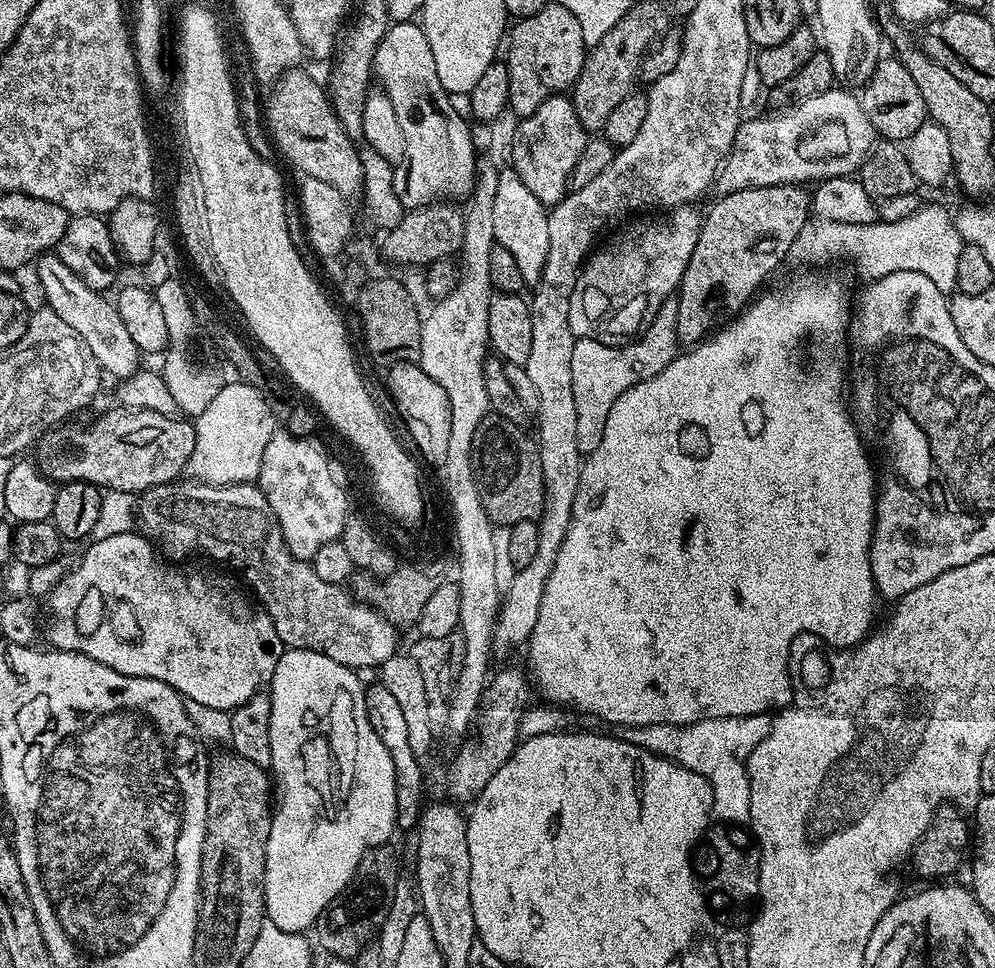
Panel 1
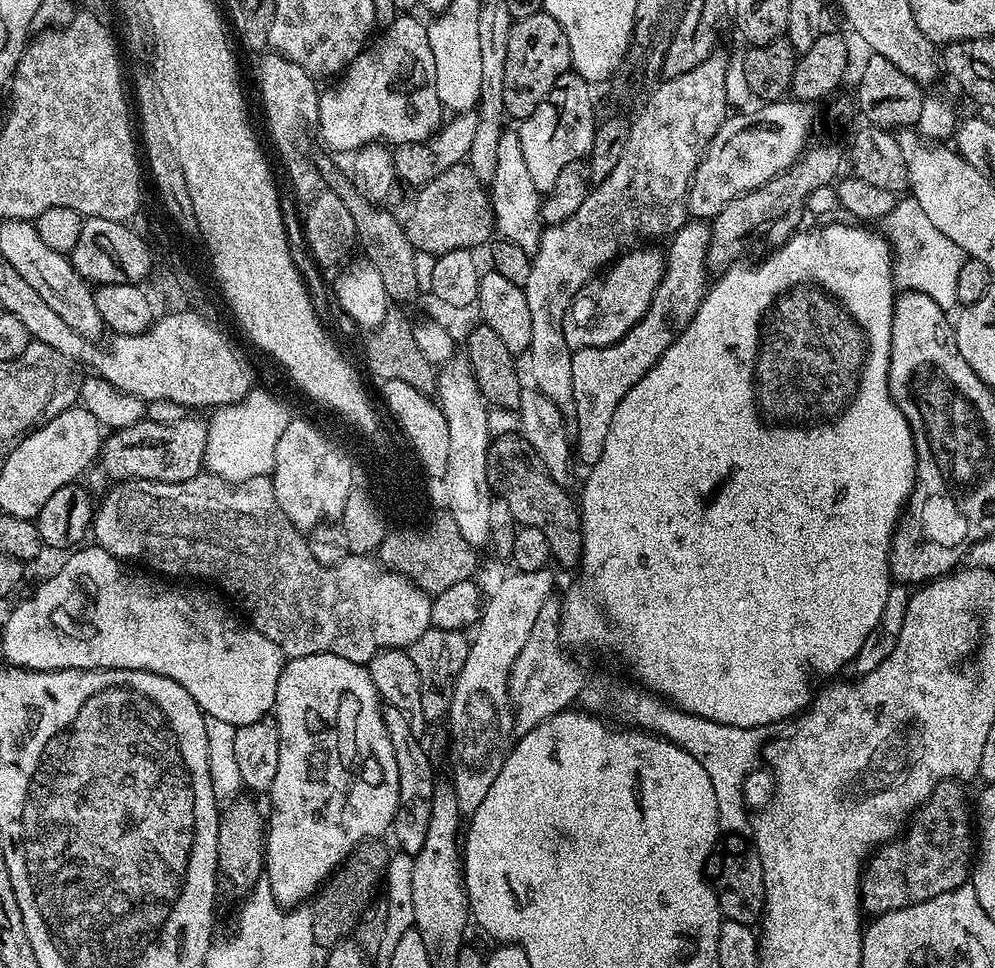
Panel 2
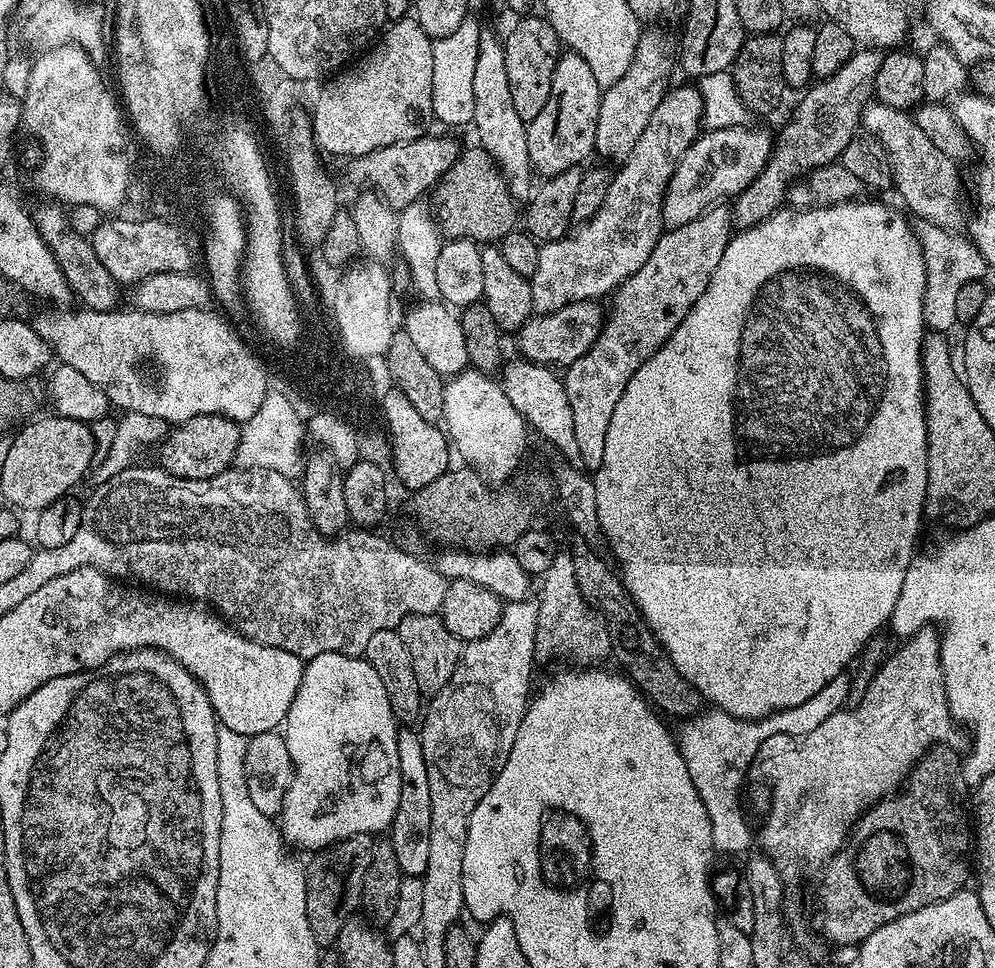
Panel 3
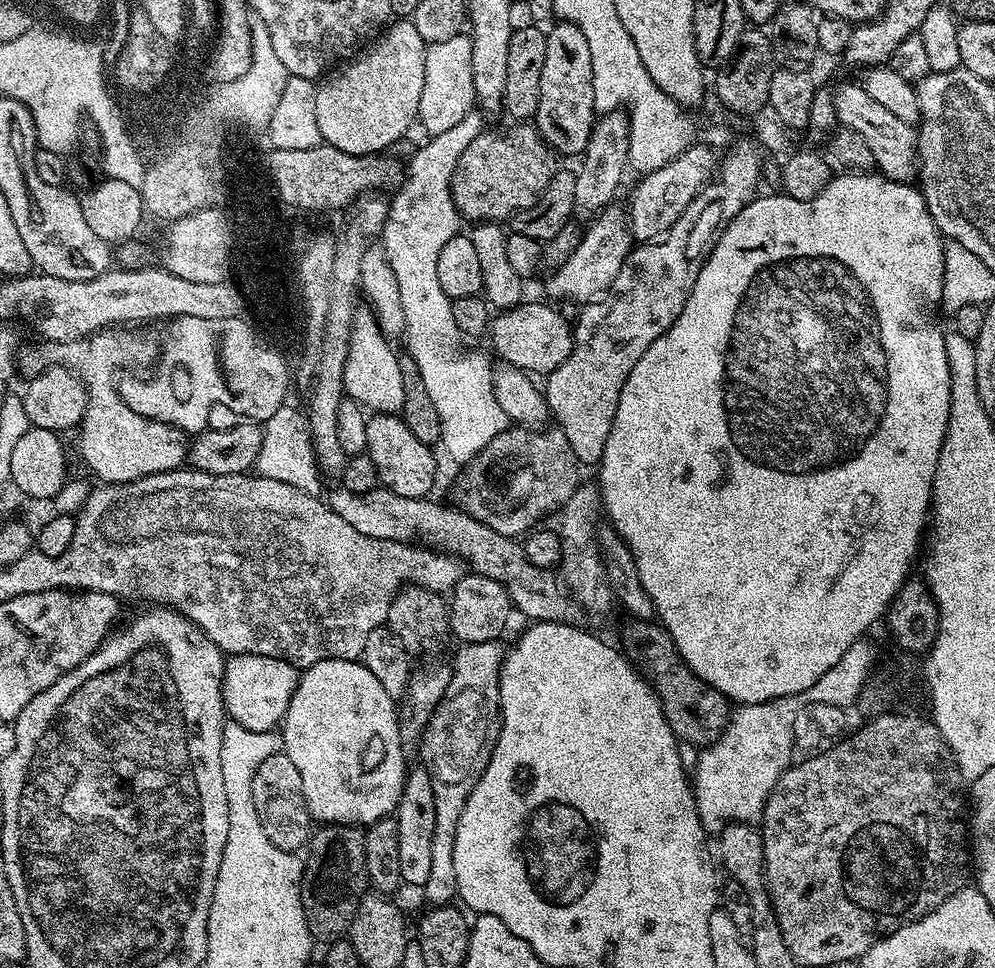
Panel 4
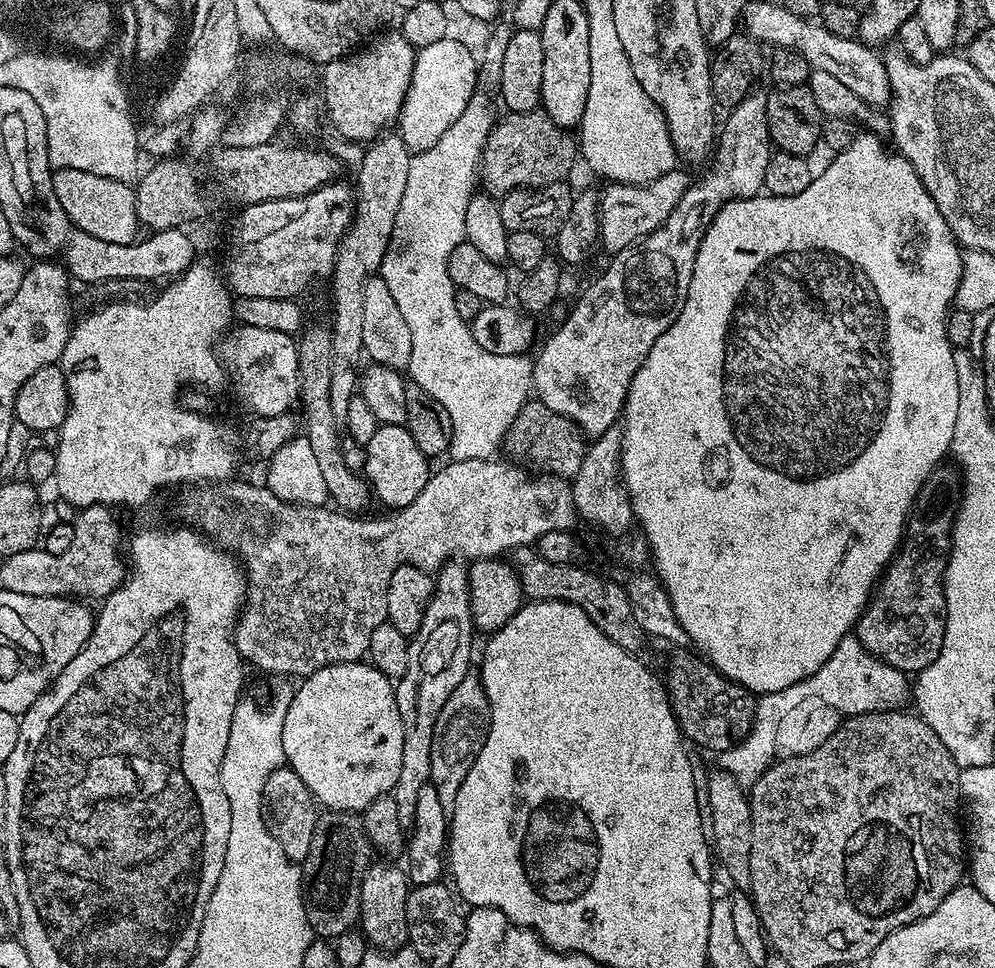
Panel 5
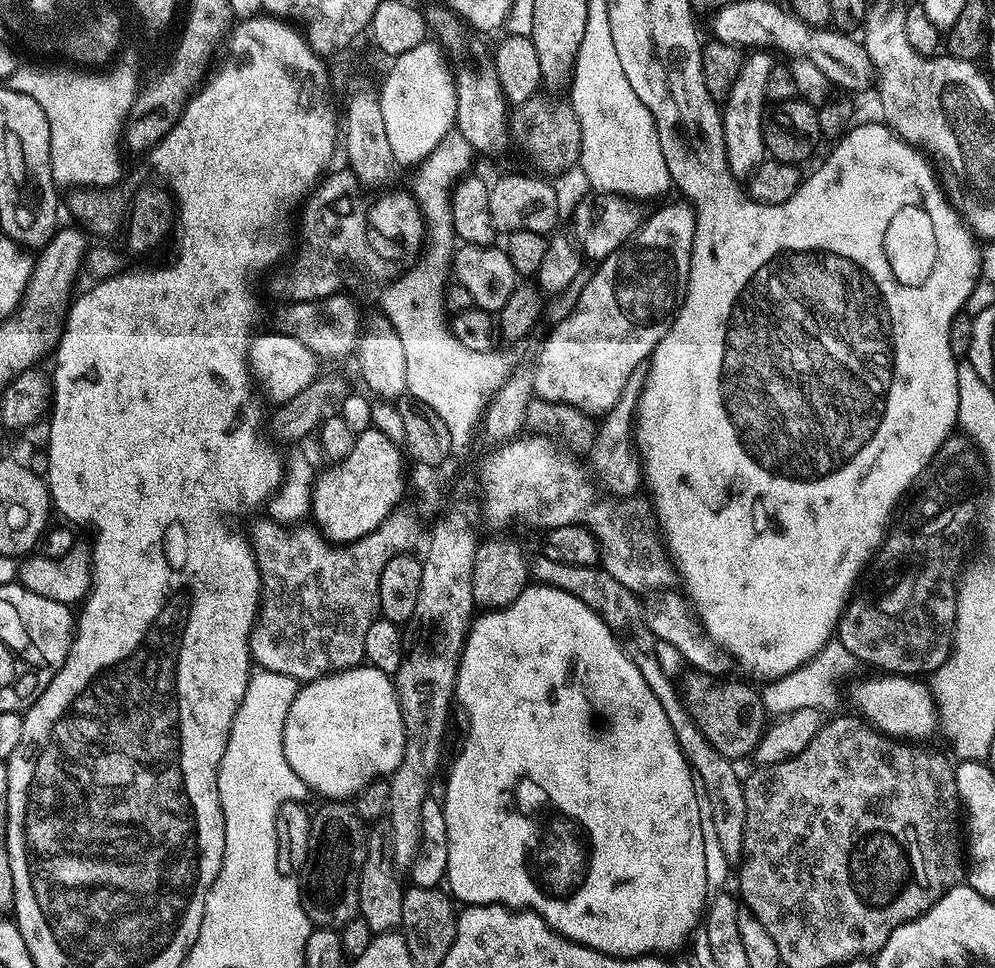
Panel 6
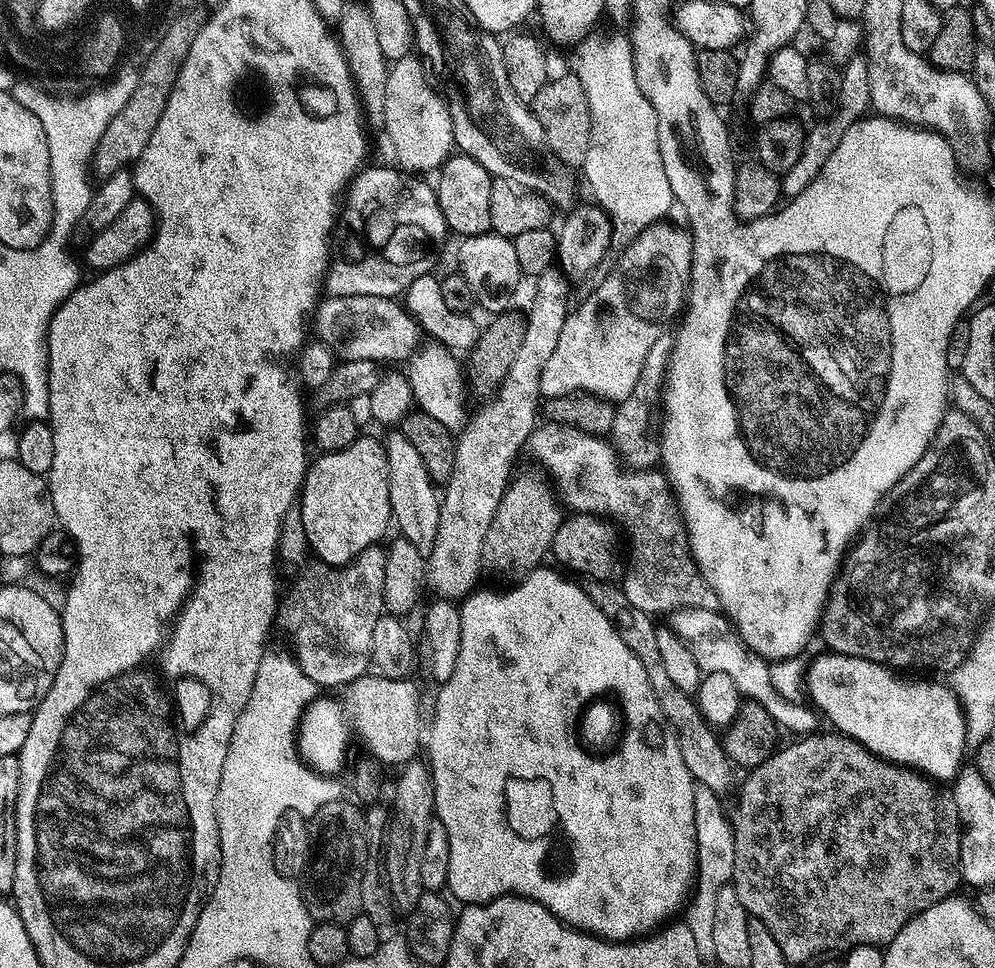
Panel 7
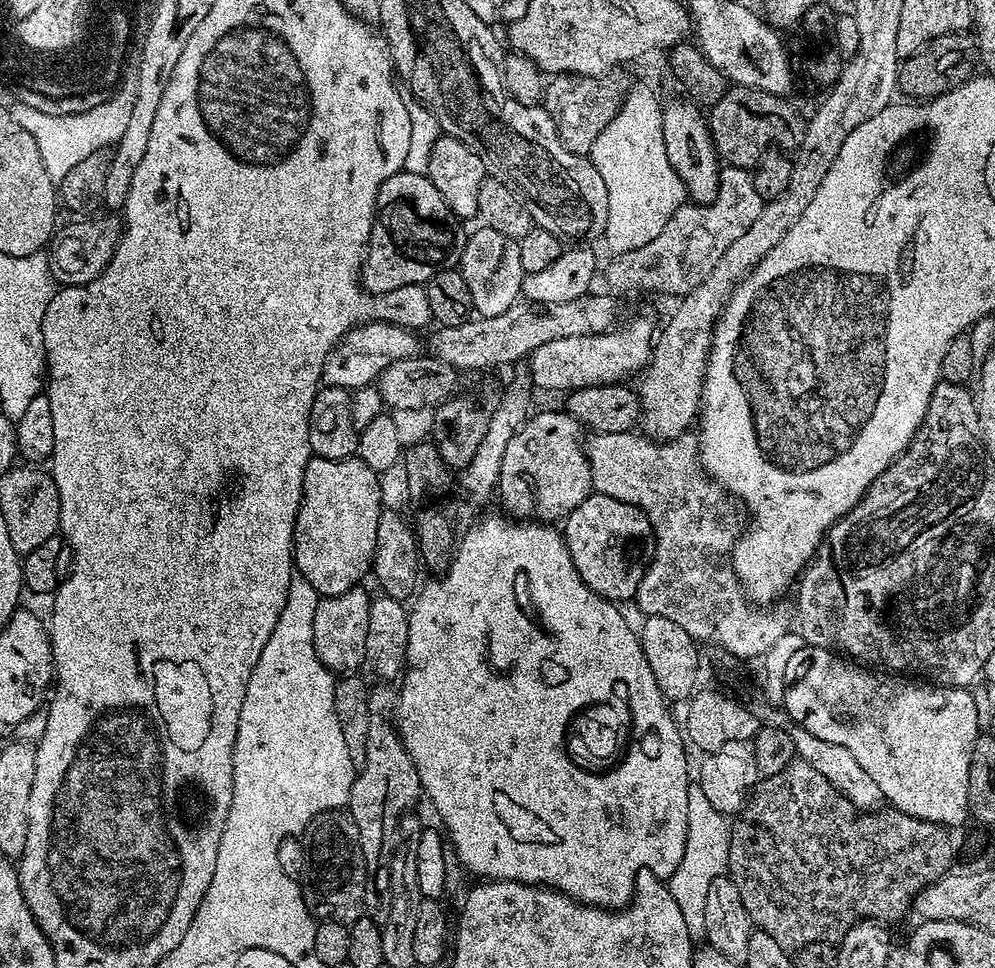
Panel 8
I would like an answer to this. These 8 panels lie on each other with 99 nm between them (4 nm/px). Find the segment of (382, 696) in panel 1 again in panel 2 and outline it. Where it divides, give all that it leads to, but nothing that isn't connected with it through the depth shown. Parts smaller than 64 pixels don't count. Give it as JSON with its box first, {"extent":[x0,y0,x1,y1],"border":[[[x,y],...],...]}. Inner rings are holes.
{"extent":[383,704,438,857],"border":[[[384,704],[383,710],[386,734],[390,734],[390,746],[394,746],[394,762],[398,762],[398,806],[392,819],[390,836],[396,839],[395,847],[399,851],[414,857],[426,841],[438,777],[432,769],[427,750],[420,745],[421,737],[410,726],[410,722],[402,718],[402,710],[394,710],[394,706],[389,704]]]}

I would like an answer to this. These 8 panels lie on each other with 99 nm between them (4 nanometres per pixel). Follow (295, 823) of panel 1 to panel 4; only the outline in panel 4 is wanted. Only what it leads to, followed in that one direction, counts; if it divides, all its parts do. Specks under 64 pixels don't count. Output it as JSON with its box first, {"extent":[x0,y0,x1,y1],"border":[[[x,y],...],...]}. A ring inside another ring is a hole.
{"extent":[282,660,401,826],"border":[[[323,660],[303,669],[282,721],[283,728],[282,751],[302,774],[302,790],[313,821],[367,826],[384,817],[384,776],[392,772],[392,756],[401,755],[400,722],[394,698],[386,694],[382,682],[363,663]]]}

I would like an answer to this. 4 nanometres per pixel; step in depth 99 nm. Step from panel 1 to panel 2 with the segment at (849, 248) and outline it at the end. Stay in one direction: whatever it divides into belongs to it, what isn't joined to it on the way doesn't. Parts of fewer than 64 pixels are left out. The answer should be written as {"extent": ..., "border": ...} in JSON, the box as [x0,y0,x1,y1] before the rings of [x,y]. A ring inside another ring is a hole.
{"extent":[882,194,966,310],"border":[[[911,194],[897,199],[894,210],[884,216],[882,232],[894,253],[892,275],[895,283],[901,289],[934,298],[934,302],[945,310],[956,308],[958,274],[966,259],[965,254],[957,244],[950,242],[950,238],[946,238],[946,234],[942,234],[942,230],[934,227],[934,222],[926,218],[922,206],[918,206]]]}

